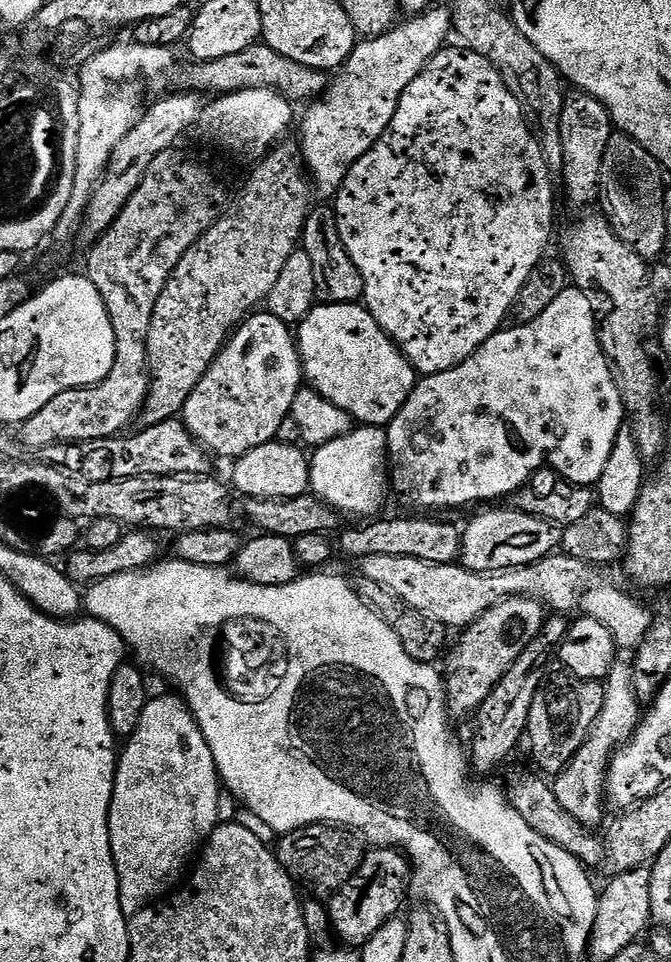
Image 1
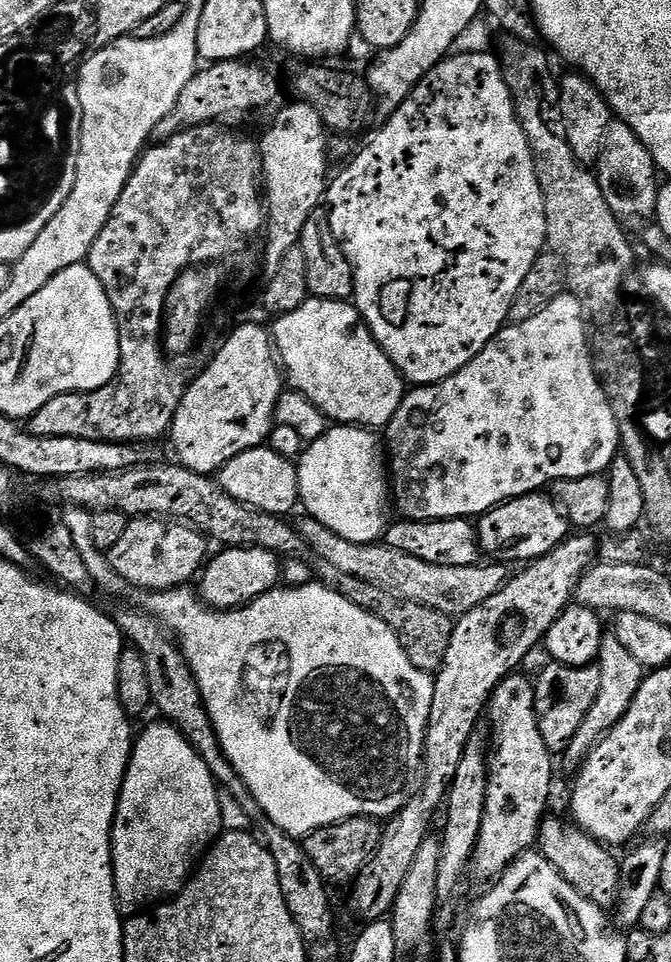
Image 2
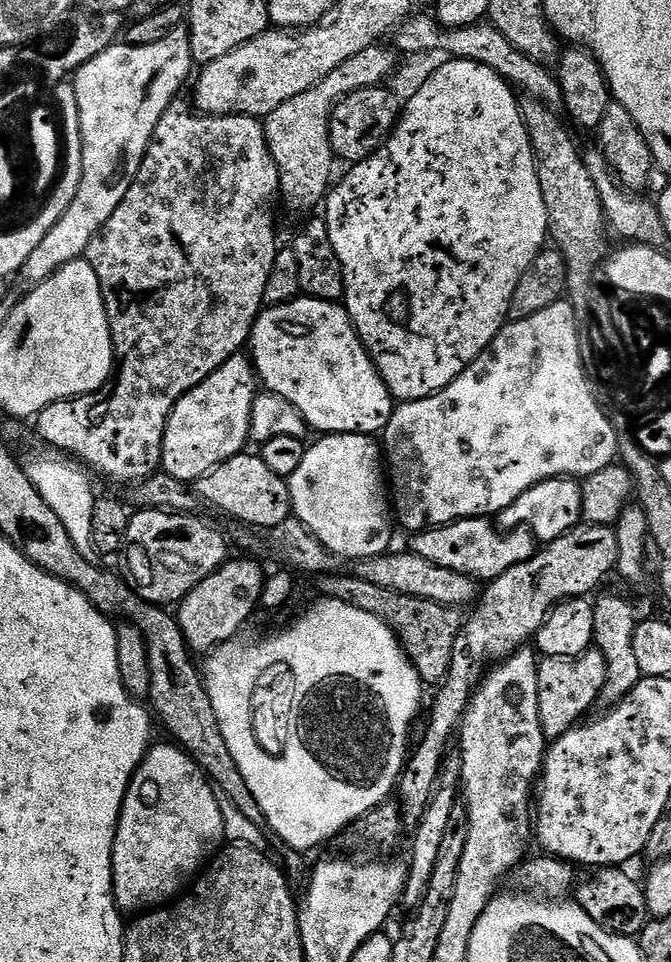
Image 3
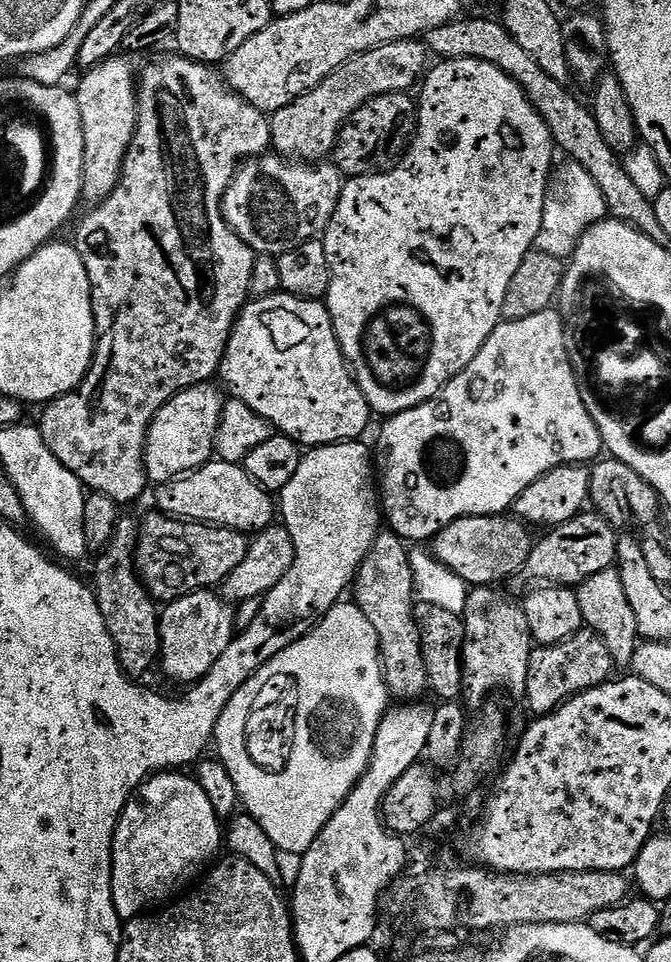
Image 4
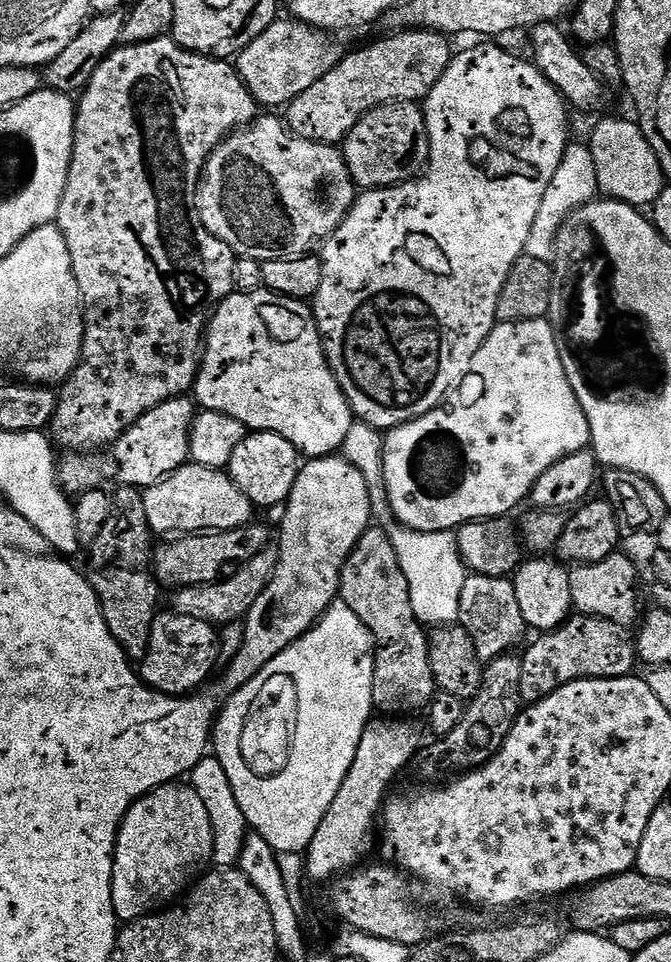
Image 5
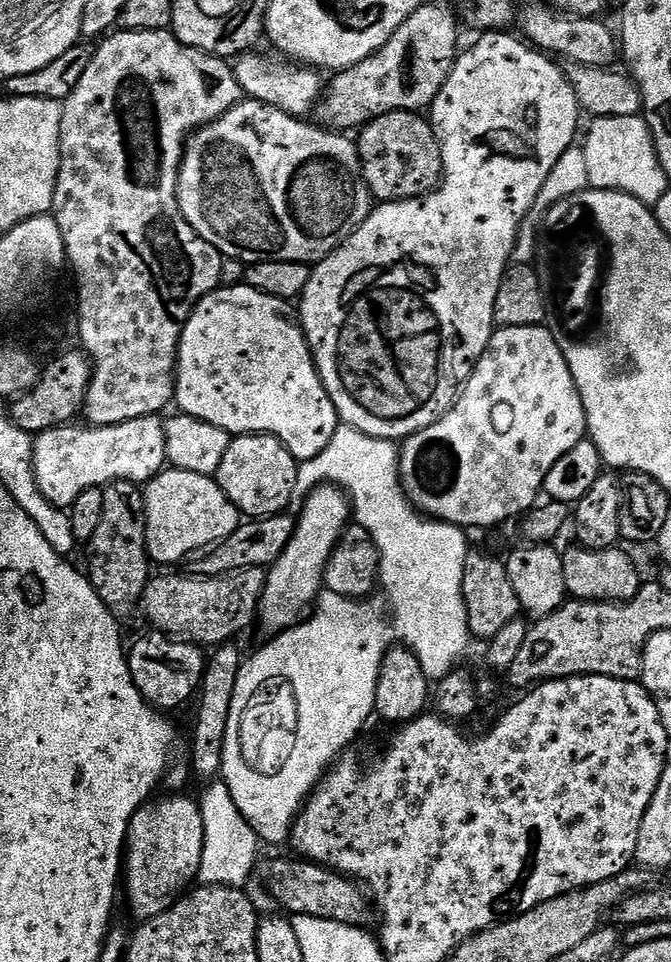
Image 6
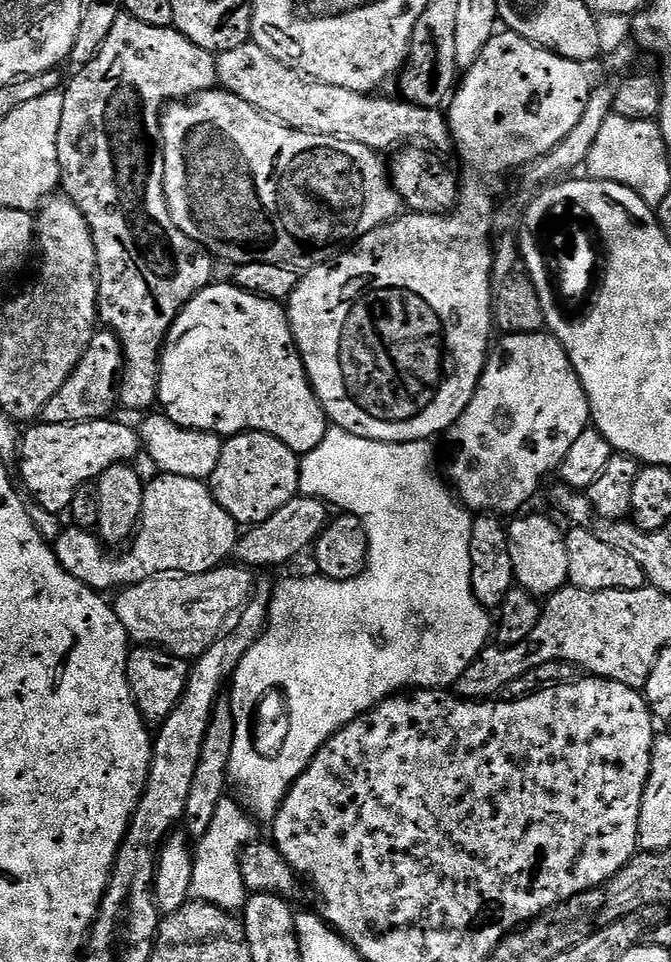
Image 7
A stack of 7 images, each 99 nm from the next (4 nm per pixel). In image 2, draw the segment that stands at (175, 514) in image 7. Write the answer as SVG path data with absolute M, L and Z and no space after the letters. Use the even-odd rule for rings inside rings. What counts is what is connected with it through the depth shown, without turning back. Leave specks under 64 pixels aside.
M267 446L251 448L226 462L218 473L218 483L230 498L242 502L251 508L257 508L271 516L287 517L300 504L300 479L298 467L293 461L274 454Z

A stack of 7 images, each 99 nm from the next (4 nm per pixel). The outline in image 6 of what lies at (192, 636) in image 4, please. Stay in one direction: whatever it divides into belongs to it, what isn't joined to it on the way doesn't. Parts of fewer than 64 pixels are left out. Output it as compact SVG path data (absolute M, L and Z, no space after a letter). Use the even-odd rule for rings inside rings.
M149 631L149 636L144 636L136 645L131 645L128 652L128 665L132 680L138 686L148 703L157 710L169 710L168 708L180 708L188 699L197 695L201 687L201 680L204 677L206 667L206 656L200 652L201 649L191 642L181 642L177 637L170 636L166 632Z

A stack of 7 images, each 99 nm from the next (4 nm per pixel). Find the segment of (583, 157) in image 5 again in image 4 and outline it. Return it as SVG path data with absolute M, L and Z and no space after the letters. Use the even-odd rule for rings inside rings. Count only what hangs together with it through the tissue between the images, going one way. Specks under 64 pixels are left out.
M570 160L566 163L568 164L563 168L560 174L560 192L562 194L560 204L559 206L549 204L544 208L542 230L539 231L539 236L535 243L537 251L552 254L554 257L563 260L571 259L575 255L575 252L588 229L596 224L603 223L610 212L608 200L605 198L601 191L601 187L598 186L592 174L576 161Z

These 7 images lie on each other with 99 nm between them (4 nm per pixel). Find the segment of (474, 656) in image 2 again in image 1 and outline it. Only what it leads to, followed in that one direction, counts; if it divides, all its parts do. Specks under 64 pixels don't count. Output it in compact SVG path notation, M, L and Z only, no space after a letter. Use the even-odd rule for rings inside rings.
M511 596L495 604L482 618L459 633L460 641L447 653L446 699L453 717L475 713L480 703L494 690L494 686L514 666L514 662L530 646L530 642L544 628L545 605L528 596ZM373 847L358 866L358 870L338 889L331 893L327 901L328 919L333 933L341 936L339 939L348 946L363 946L371 936L386 926L386 922L397 919L401 915L400 907L404 904L404 891L410 888L410 861L399 848Z

